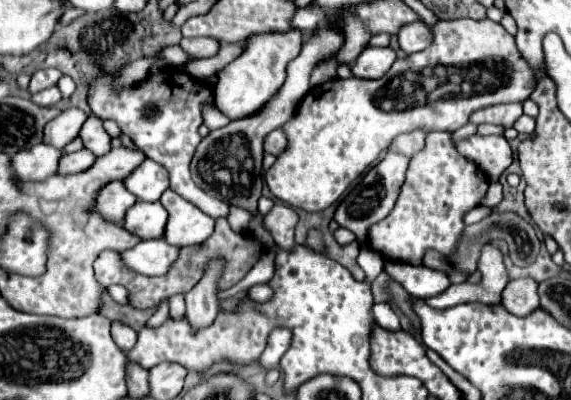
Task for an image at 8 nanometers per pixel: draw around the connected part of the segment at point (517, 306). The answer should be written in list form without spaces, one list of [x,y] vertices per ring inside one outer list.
[[[531,278],[511,280],[503,294],[501,304],[515,316],[527,316],[539,308],[539,296],[537,296],[537,282]]]

